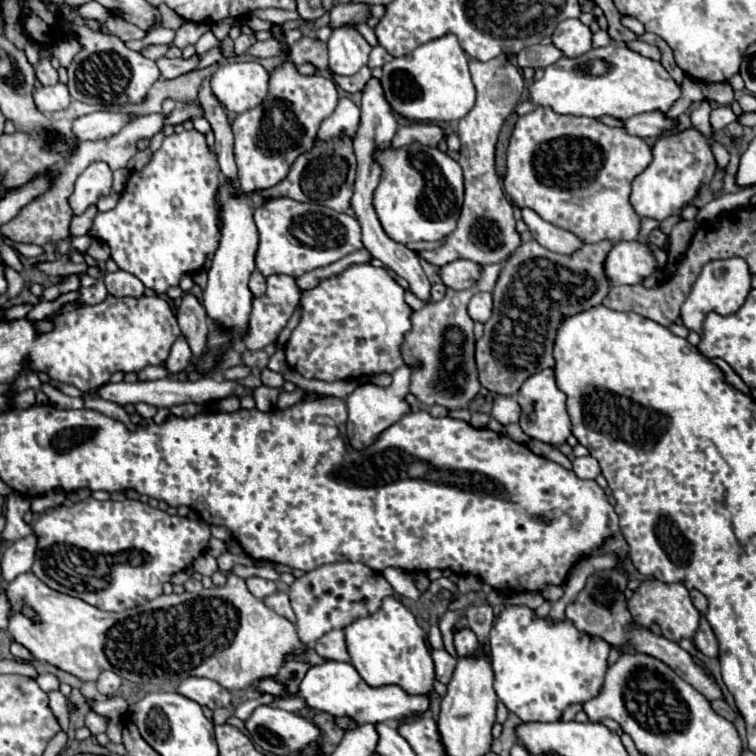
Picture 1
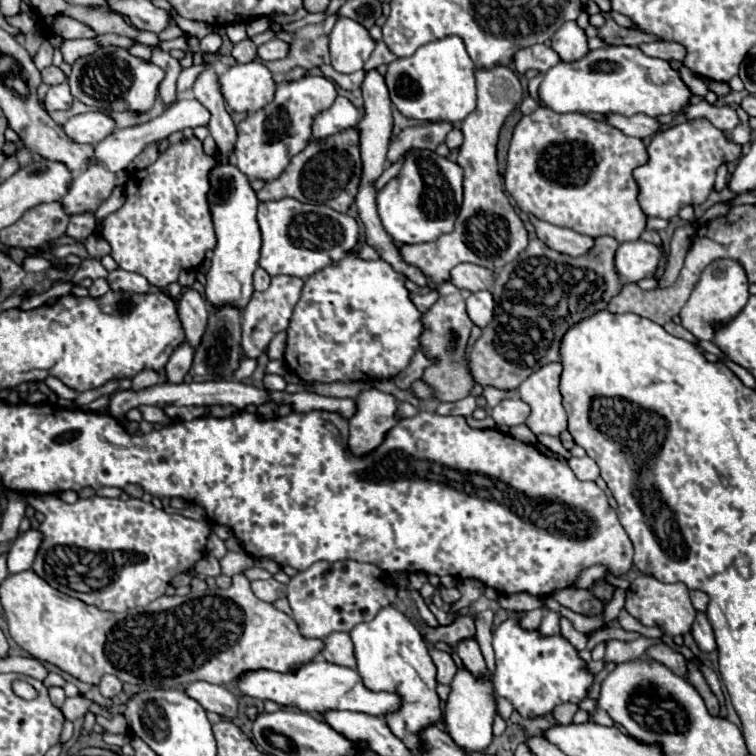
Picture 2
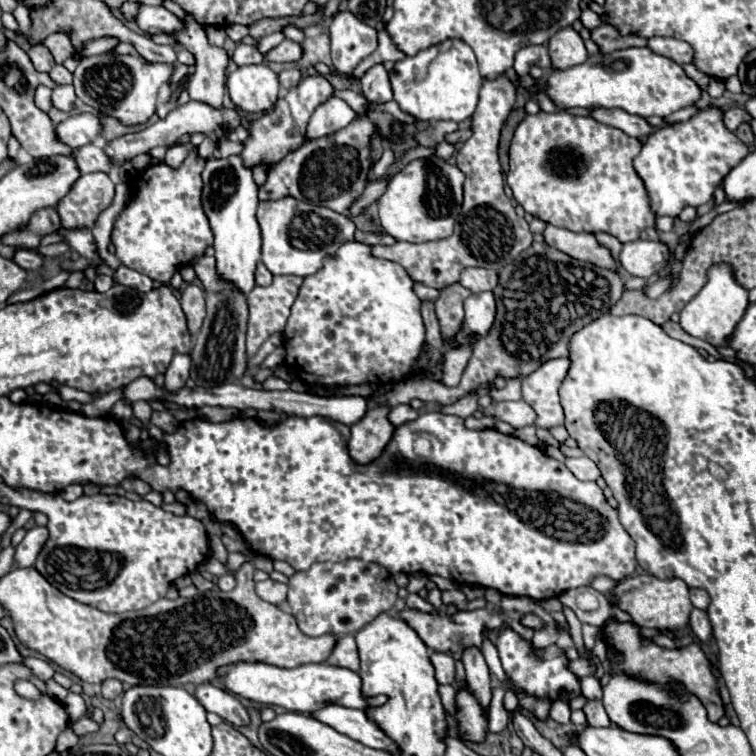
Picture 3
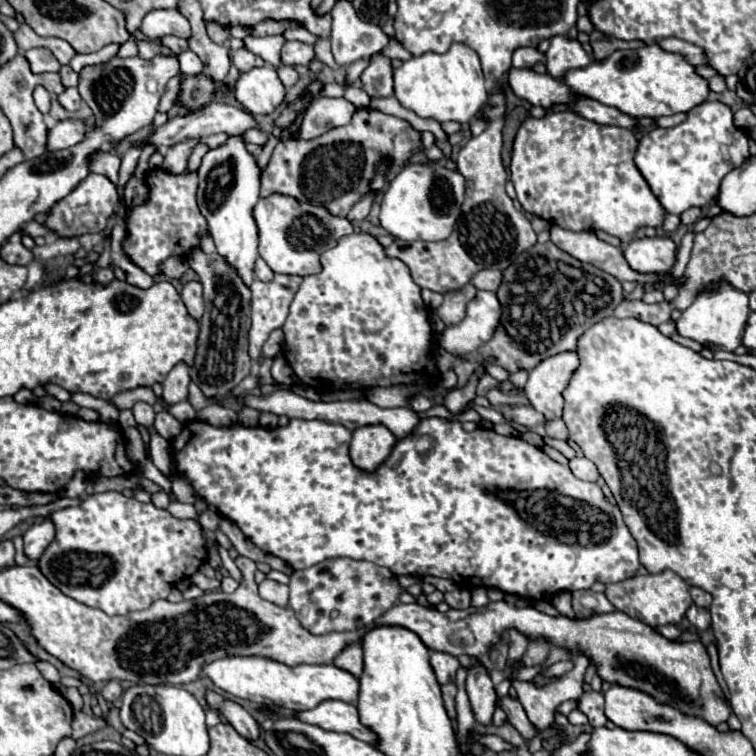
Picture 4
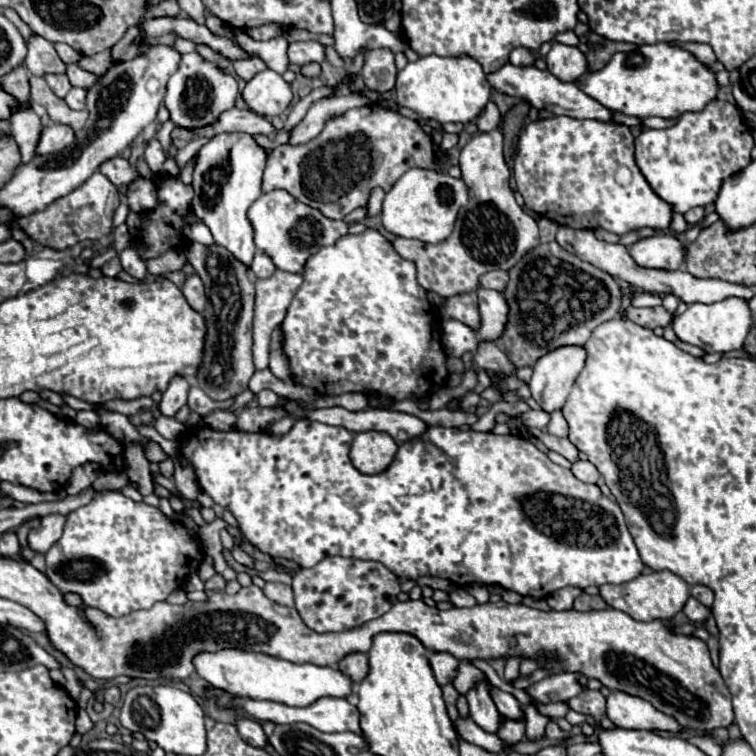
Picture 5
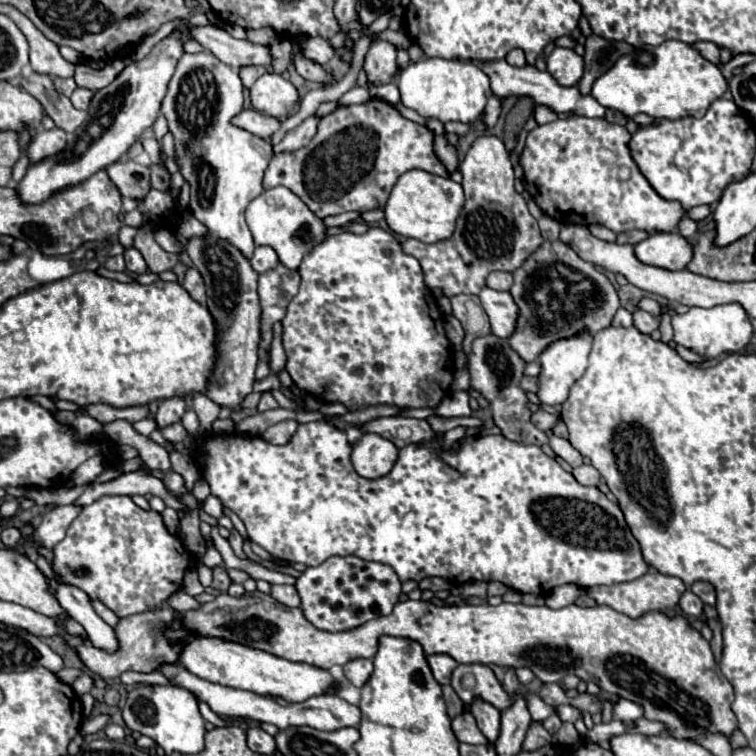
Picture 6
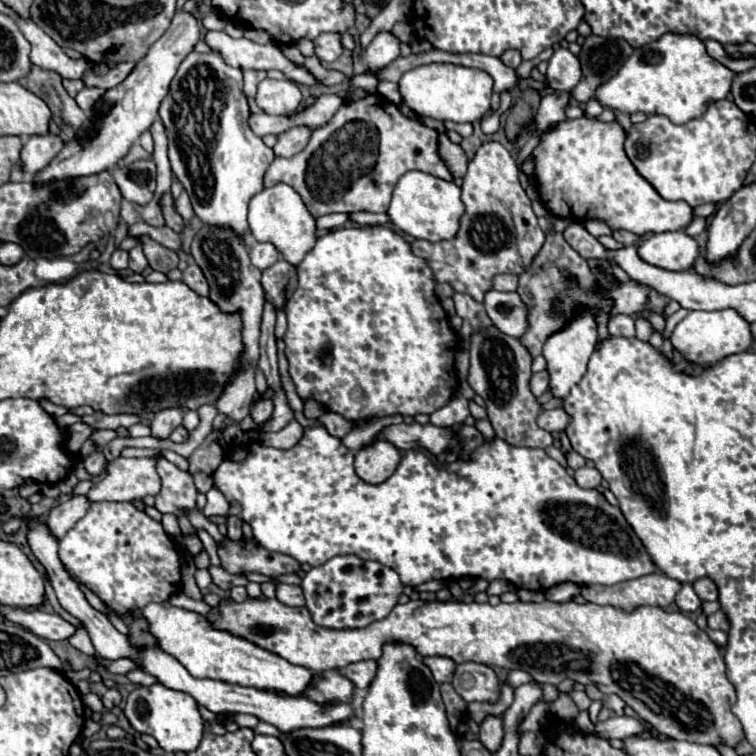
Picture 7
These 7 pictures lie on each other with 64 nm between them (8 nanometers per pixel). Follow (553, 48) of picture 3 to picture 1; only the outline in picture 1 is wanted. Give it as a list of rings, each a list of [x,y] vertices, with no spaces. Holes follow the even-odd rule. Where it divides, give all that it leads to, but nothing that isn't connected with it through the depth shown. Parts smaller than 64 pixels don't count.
[[[580,18],[564,20],[552,34],[552,44],[558,46],[564,56],[586,54],[592,48],[592,30]]]

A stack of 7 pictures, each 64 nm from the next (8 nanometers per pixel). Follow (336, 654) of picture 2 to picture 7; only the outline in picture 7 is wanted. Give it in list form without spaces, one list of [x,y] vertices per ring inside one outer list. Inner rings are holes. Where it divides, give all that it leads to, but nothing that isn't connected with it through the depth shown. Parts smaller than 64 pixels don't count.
[[[362,660],[362,662],[354,662],[348,664],[344,668],[344,676],[356,686],[356,688],[368,688],[370,680],[374,680],[374,672],[376,672],[376,662],[374,660]]]

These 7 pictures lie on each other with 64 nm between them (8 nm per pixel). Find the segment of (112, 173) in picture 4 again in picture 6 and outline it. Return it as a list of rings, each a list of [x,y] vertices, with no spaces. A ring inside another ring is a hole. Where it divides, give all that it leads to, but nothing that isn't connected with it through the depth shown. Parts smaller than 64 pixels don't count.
[[[118,160],[104,168],[110,180],[118,186],[120,194],[126,198],[140,200],[150,190],[150,168],[140,166],[132,160]]]

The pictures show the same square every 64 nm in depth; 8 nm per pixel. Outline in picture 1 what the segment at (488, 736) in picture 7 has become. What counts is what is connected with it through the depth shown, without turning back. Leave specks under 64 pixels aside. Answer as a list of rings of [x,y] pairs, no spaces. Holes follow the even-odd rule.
[[[456,626],[454,628],[454,648],[458,656],[466,656],[466,652],[474,652],[478,648],[478,638],[470,628]]]

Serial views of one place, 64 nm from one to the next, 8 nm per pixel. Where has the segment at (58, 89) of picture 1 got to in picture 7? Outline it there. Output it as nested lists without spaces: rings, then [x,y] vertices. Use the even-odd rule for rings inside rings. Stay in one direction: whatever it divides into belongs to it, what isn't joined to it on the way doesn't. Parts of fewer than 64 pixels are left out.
[[[82,88],[78,94],[76,94],[76,104],[84,110],[84,112],[88,112],[88,110],[92,110],[92,106],[94,106],[94,102],[98,100],[98,96],[102,96],[102,92],[104,90],[100,90],[100,88]]]

